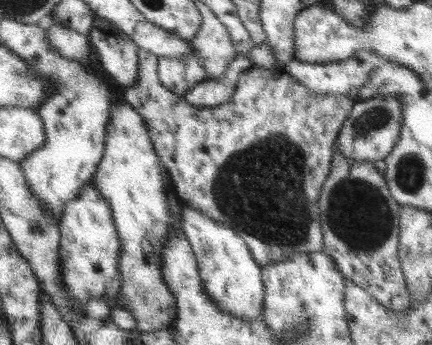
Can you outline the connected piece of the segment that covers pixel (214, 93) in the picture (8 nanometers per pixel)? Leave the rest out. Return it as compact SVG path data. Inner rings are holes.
M237 54L235 59L229 63L227 73L219 81L207 79L185 93L184 98L192 106L202 108L225 104L231 100L231 94L233 94L233 90L236 90L237 80L241 73L253 65L251 57Z

